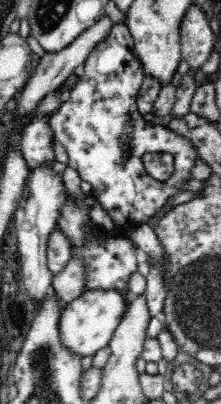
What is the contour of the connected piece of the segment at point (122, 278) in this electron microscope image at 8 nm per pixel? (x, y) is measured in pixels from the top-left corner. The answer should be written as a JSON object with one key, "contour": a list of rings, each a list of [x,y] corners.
{"contour":[[[67,189],[55,229],[59,229],[61,233],[65,234],[73,247],[73,252],[71,252],[73,257],[77,257],[83,263],[85,291],[117,291],[117,293],[121,293],[126,306],[125,316],[129,312],[130,302],[134,299],[134,295],[129,291],[129,280],[134,273],[139,272],[137,270],[138,256],[141,253],[131,237],[100,228],[92,219],[90,208],[84,206],[78,197],[70,195]]]}

